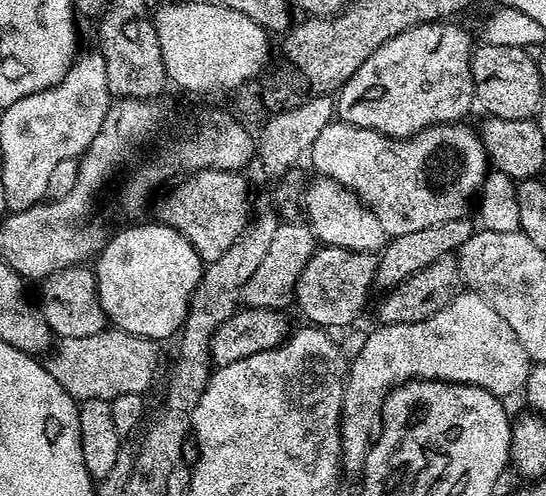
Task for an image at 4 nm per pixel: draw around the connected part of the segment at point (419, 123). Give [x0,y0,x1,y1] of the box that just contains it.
[336,20,475,138]

